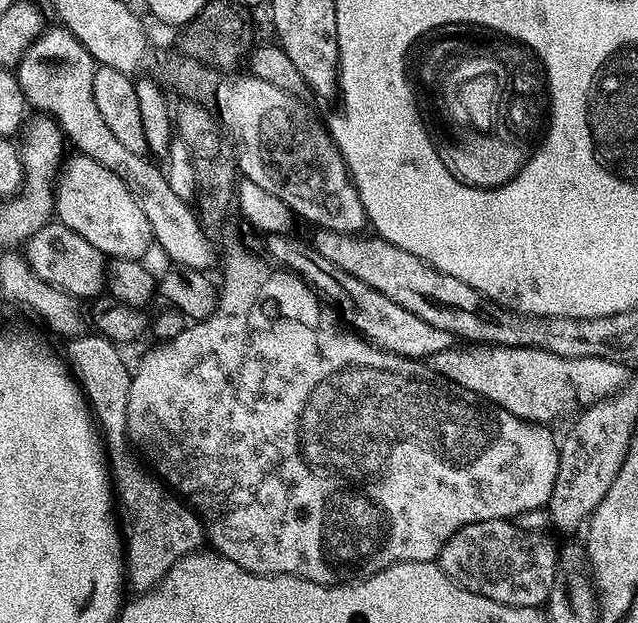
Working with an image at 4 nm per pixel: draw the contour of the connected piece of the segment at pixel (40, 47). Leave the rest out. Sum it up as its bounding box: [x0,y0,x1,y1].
[16,27,219,274]

